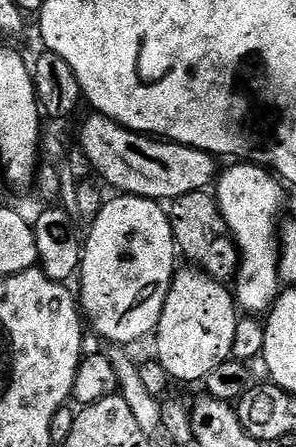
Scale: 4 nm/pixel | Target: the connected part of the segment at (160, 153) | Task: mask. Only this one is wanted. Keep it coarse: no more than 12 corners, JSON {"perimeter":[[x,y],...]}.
{"perimeter":[[92,113],[90,164],[115,191],[172,202],[208,189],[214,155]]}

